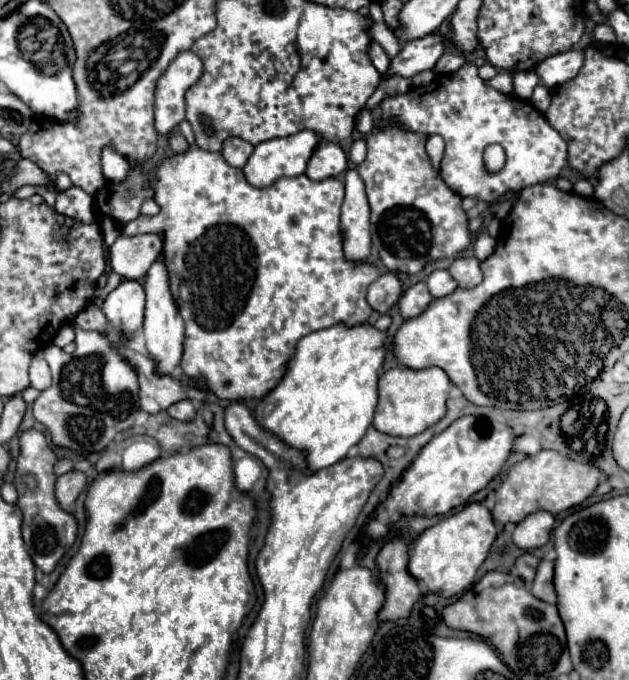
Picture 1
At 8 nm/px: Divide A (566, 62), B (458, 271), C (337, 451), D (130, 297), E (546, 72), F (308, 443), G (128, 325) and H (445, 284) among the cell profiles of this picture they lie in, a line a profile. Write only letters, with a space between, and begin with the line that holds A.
A E
B
C F
D G
H

